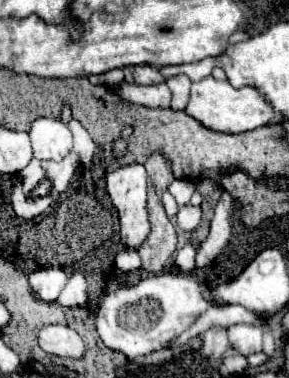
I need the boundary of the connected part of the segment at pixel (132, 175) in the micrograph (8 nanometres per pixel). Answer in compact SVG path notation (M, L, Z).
M126 165L106 175L106 189L120 215L122 241L138 249L150 233L146 213L146 169L144 165Z

